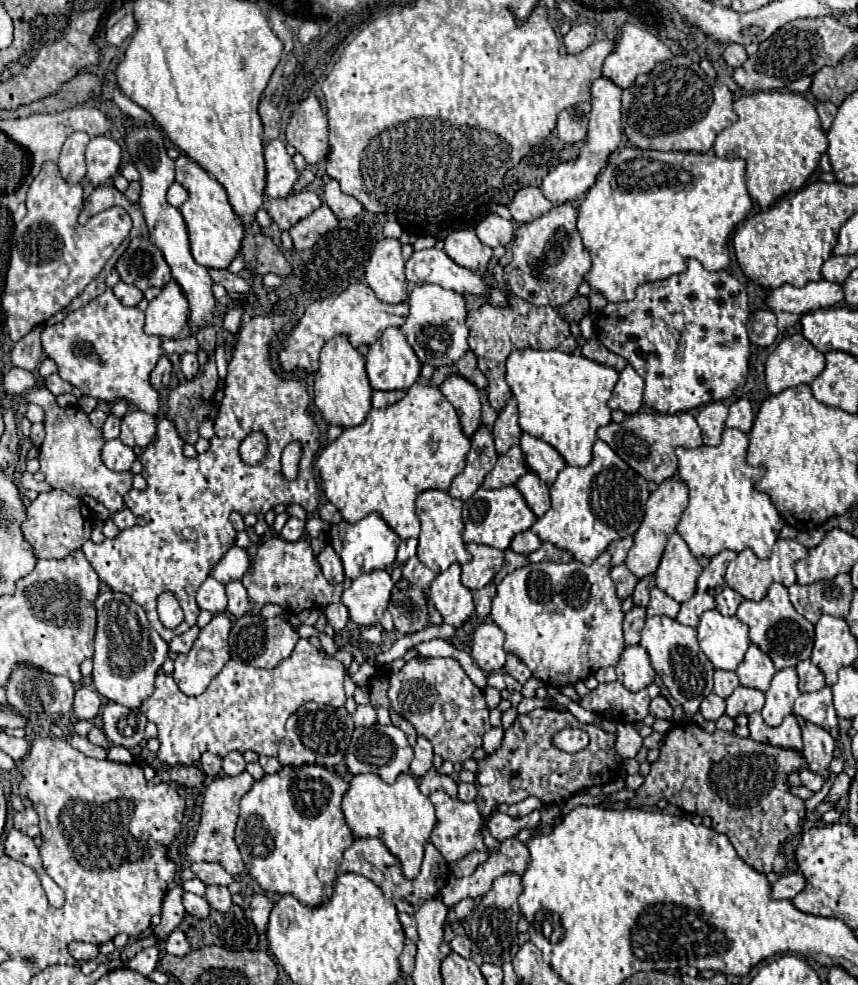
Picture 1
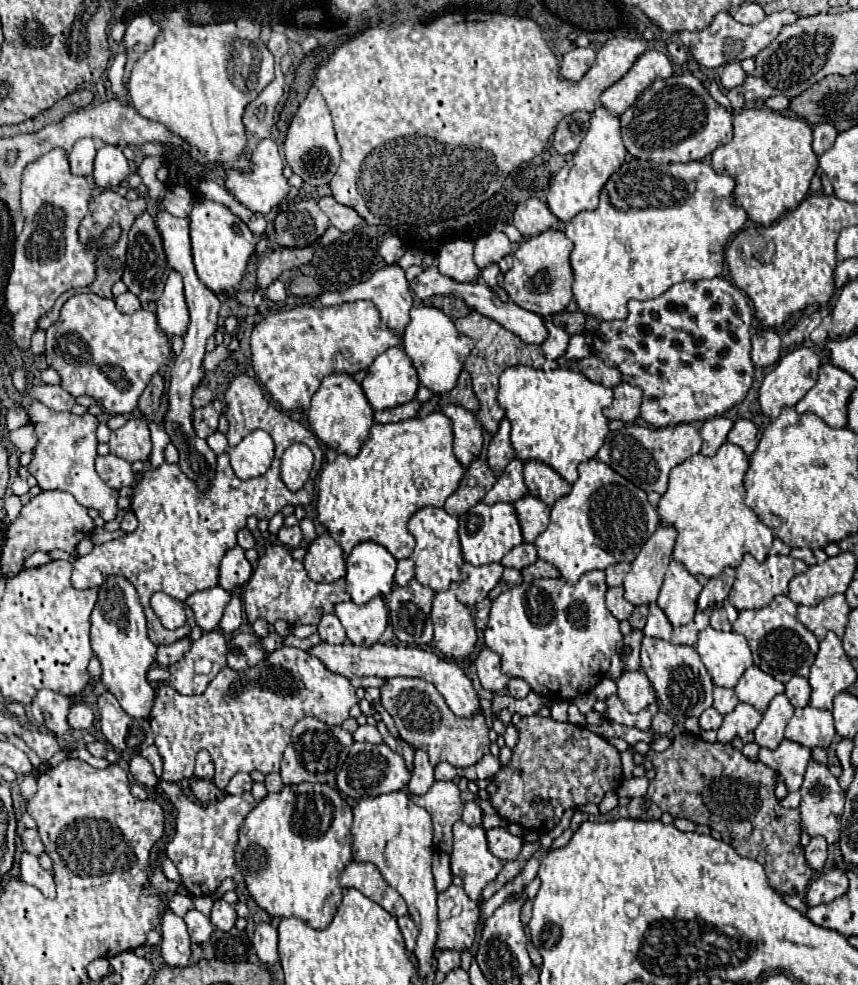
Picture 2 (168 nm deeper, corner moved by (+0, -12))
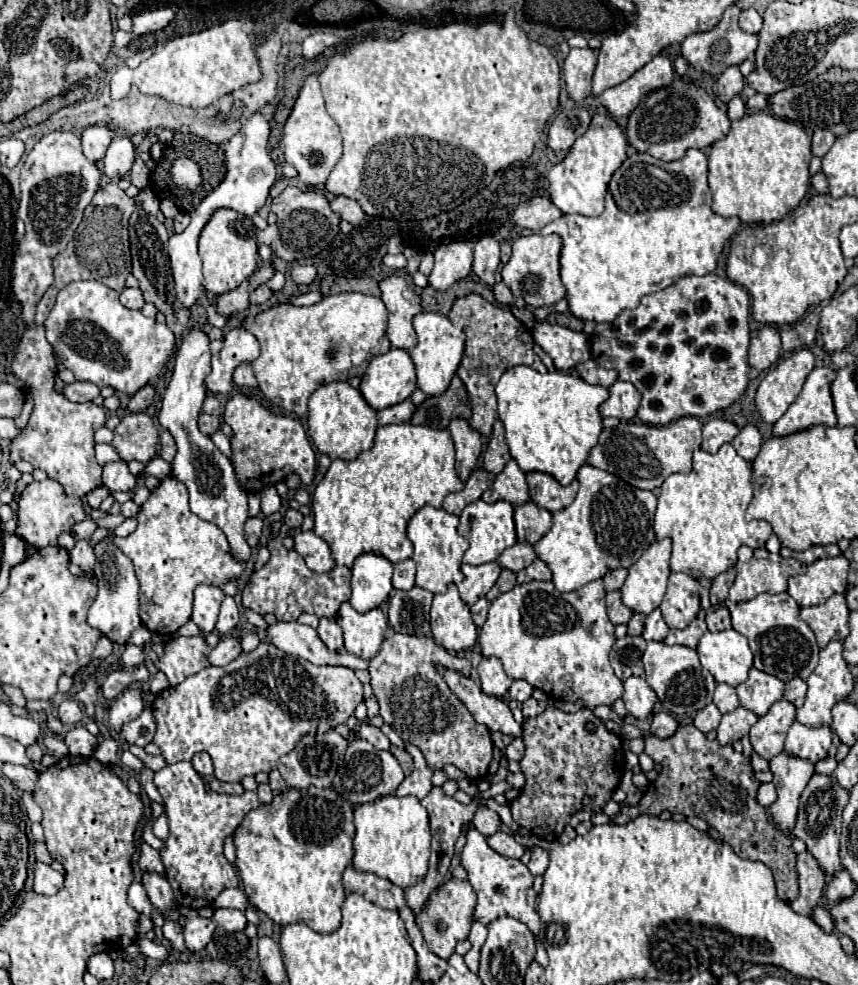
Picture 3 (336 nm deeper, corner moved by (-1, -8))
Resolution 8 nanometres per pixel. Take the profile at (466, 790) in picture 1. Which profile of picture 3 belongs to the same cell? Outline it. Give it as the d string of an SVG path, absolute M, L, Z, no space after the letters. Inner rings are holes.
M479 807L479 809L475 811L475 815L473 815L473 825L475 825L475 829L477 829L479 833L487 835L487 837L499 829L499 823L501 823L499 815L497 815L495 811L487 809L487 807Z

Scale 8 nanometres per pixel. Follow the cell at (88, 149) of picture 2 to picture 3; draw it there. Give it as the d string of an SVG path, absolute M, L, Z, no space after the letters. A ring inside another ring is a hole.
M91 125L83 131L83 137L81 137L81 147L83 147L83 155L97 163L103 159L109 143L113 139L113 131L103 127L103 125Z

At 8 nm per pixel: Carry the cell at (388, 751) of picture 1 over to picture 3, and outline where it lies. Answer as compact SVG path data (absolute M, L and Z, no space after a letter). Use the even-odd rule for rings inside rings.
M357 737L347 747L345 761L343 761L343 765L339 767L339 771L335 775L335 785L333 787L337 789L337 793L341 797L351 801L353 805L361 805L361 803L375 801L377 797L395 793L395 789L401 785L403 779L405 779L403 769L399 765L399 761L389 751L375 749L371 743Z

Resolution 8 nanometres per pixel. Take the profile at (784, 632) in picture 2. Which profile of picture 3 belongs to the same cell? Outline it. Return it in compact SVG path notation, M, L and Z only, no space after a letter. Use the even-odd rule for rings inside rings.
M789 593L759 595L751 601L743 601L731 607L733 629L747 637L749 647L755 655L755 669L779 677L781 681L791 681L795 677L807 679L817 665L819 647L813 631L805 621L799 619L799 605Z

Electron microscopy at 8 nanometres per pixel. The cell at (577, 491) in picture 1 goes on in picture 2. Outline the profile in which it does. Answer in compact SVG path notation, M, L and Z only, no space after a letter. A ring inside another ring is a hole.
M590 459L580 463L578 475L580 477L572 485L570 495L554 503L548 529L534 541L538 557L550 561L550 565L554 565L570 585L588 571L604 571L616 563L632 563L640 547L660 523L656 509L646 499L646 493L608 465Z

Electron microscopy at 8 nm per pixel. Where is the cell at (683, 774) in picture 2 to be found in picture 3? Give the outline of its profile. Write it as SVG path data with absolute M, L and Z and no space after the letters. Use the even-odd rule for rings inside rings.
M693 725L679 727L673 737L659 739L655 735L645 737L645 753L661 765L661 771L653 783L645 789L639 805L621 803L621 811L613 815L613 823L627 823L639 813L659 815L661 811L683 813L685 817L701 817L715 827L723 843L731 845L743 859L765 863L775 877L777 895L785 903L793 903L799 897L799 883L795 871L795 851L789 833L775 827L767 807L757 803L757 781L749 759L743 753L735 753L733 747L723 747L717 741L709 741Z

